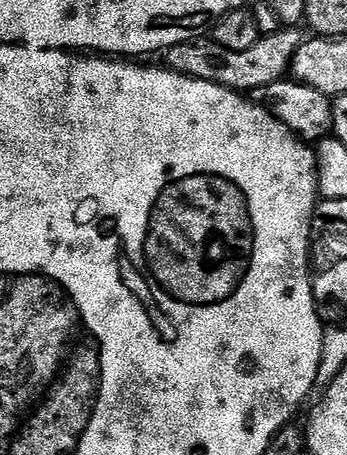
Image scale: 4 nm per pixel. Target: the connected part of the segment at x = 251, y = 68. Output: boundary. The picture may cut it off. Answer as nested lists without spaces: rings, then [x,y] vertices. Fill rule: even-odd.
[[[284,27],[273,35],[261,35],[250,49],[222,49],[222,45],[213,43],[211,38],[201,37],[190,43],[179,43],[168,48],[167,66],[186,77],[210,81],[222,85],[231,91],[255,93],[259,87],[276,83],[289,74],[294,53],[303,45],[306,35],[300,27]]]

